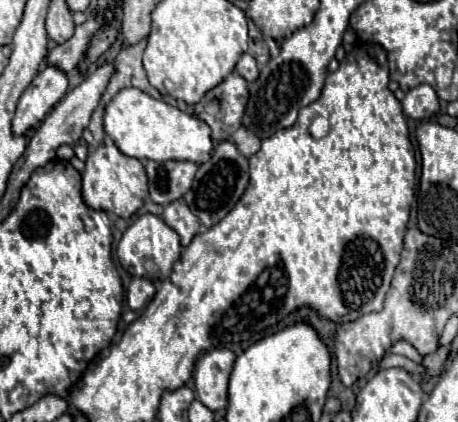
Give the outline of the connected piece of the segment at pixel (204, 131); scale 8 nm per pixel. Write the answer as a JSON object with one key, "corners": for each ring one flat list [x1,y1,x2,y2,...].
{"corners":[[125,88,111,100,111,104,105,108,103,126,107,136,113,138,123,154,139,160,189,160,195,164,205,164,213,150,211,128,203,120,165,100,155,100,137,88]]}

